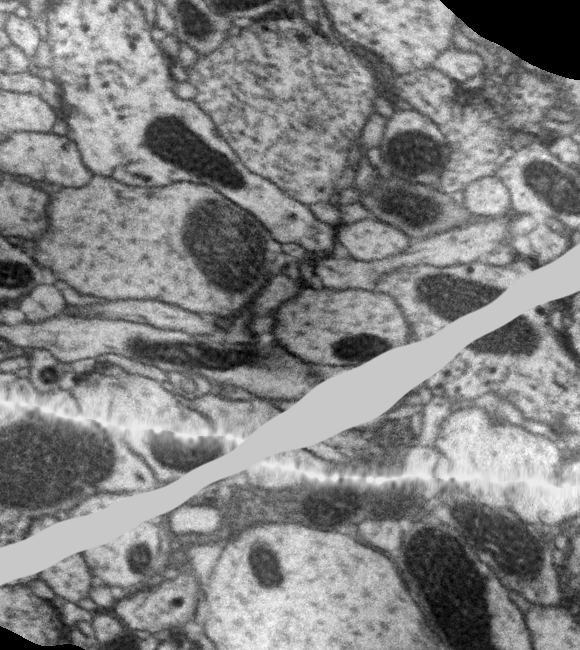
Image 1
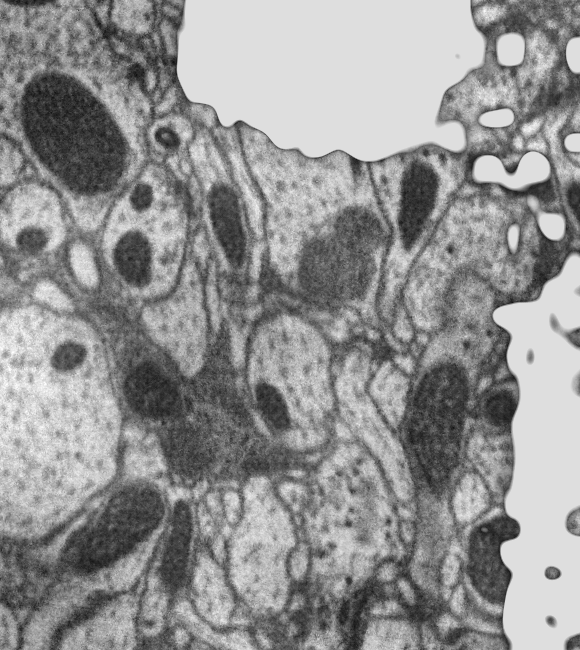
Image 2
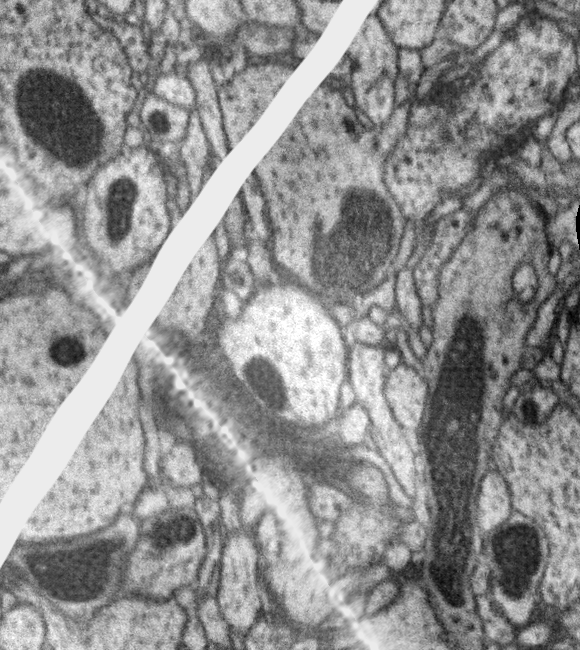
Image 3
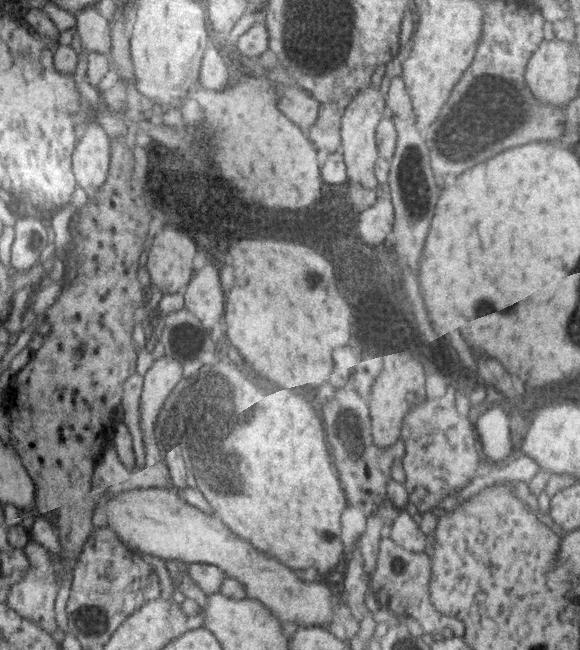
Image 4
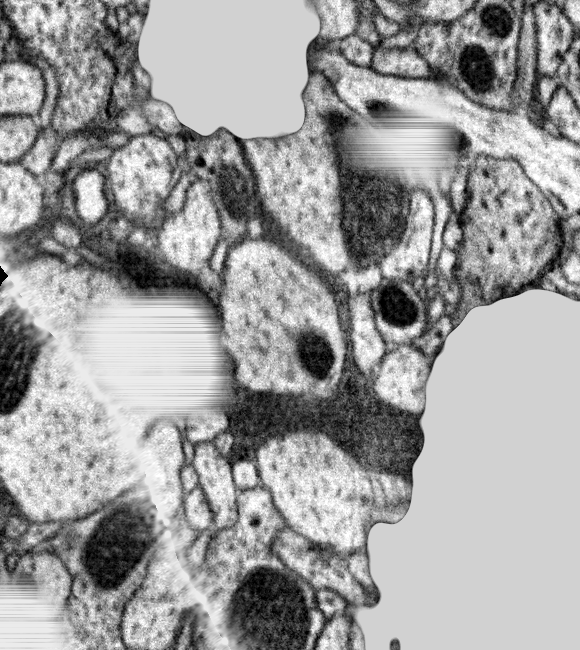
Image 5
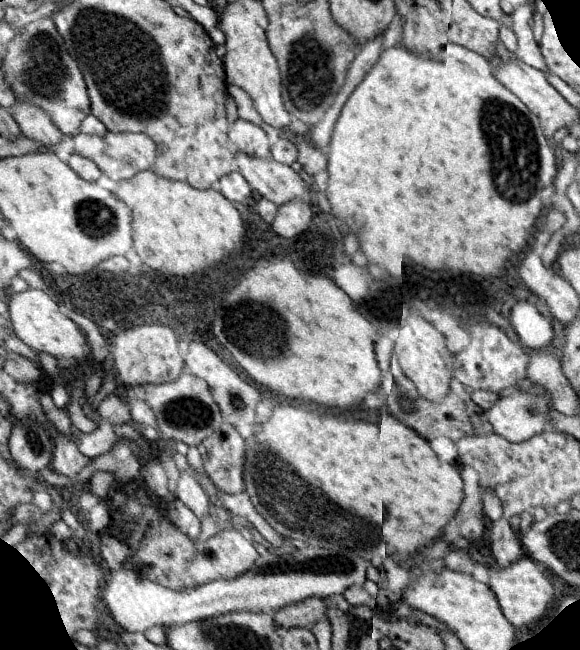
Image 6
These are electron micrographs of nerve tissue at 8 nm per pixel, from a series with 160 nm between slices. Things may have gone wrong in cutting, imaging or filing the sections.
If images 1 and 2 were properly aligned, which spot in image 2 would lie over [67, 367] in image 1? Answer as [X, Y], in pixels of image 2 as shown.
[167, 151]

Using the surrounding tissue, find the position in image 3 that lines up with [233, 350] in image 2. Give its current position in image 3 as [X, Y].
[232, 345]

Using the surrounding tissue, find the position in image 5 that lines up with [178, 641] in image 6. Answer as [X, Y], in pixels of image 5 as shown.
[545, 122]

